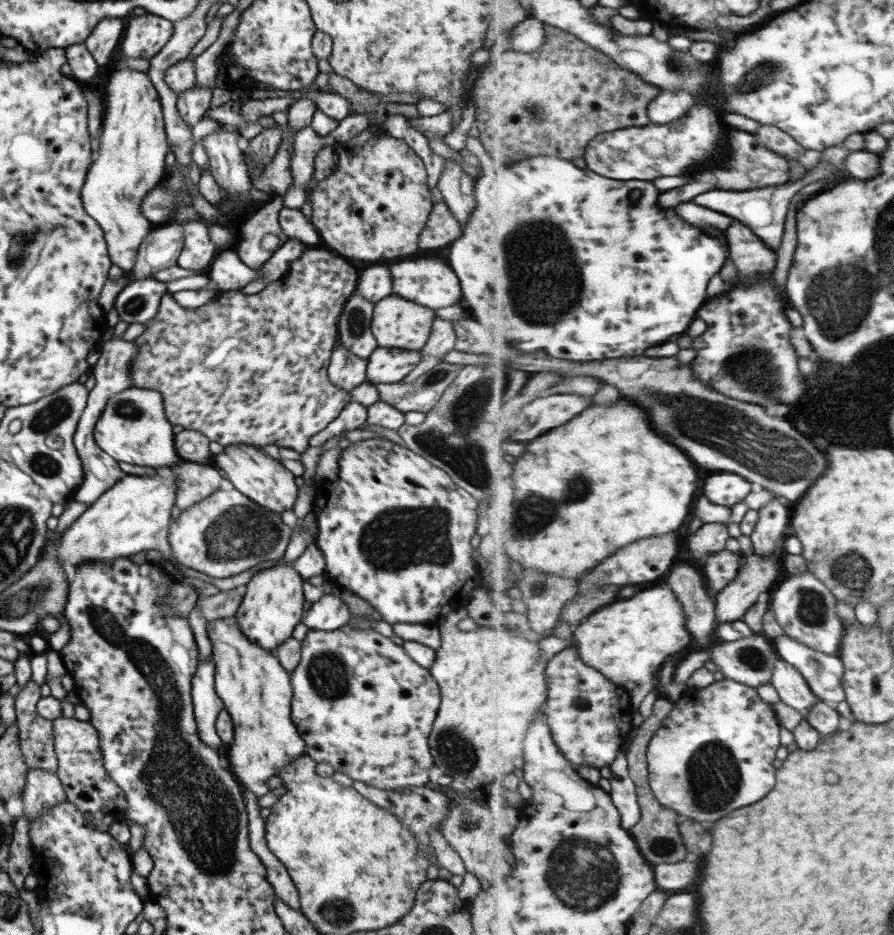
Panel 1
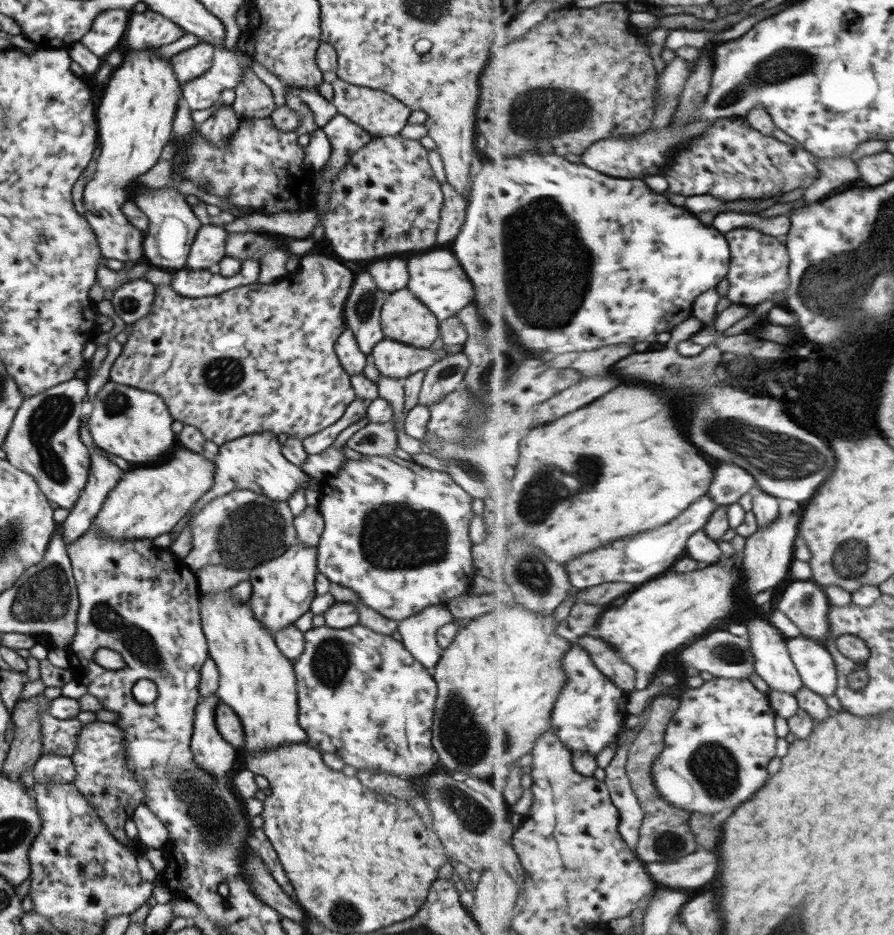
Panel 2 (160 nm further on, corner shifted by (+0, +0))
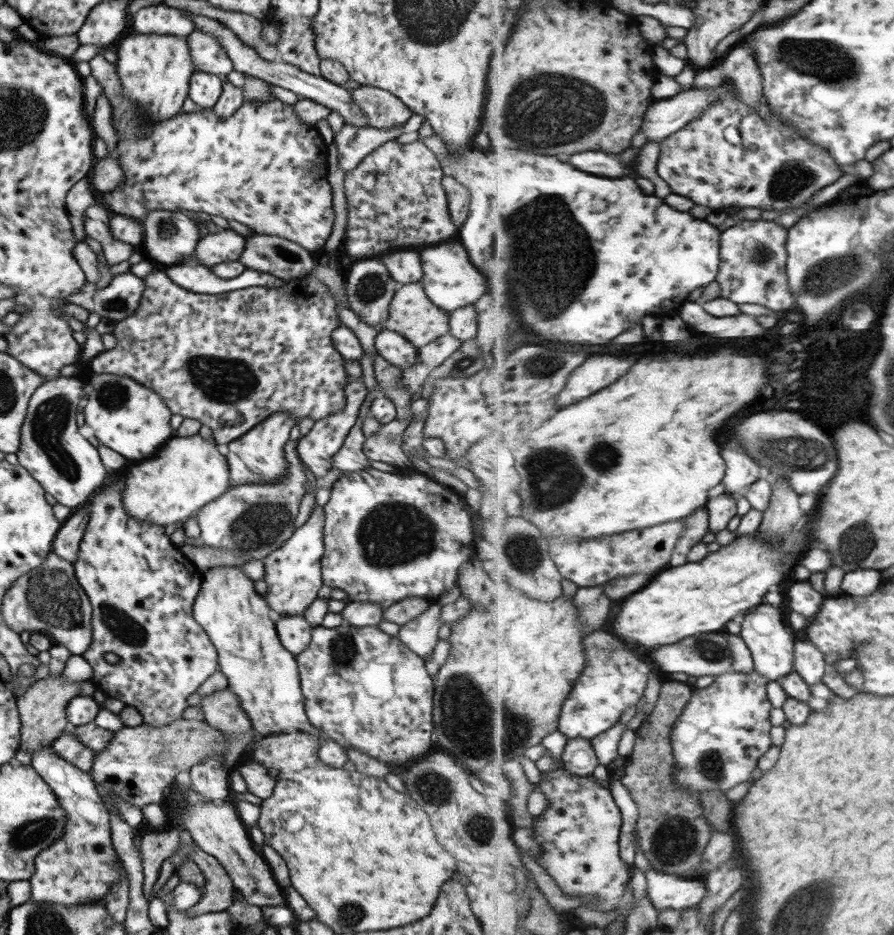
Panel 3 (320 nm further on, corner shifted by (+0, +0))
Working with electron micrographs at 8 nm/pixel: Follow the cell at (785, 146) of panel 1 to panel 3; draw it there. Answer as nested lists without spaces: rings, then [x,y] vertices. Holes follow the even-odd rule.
[[[740,41],[730,49],[723,62],[718,62],[711,70],[696,73],[692,88],[717,88],[725,80],[732,79],[741,92],[740,100],[748,108],[765,103],[764,76],[753,52],[749,43]]]

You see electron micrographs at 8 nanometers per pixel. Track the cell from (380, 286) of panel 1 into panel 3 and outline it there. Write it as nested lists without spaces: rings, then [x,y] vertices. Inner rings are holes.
[[[401,251],[385,255],[383,259],[389,278],[400,285],[418,282],[421,279],[421,261],[418,251]]]

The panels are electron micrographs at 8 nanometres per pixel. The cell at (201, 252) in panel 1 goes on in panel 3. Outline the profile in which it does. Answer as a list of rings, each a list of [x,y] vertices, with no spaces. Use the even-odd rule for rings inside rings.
[[[231,229],[207,233],[201,237],[194,248],[196,264],[211,268],[220,262],[237,261],[245,244],[245,237]]]

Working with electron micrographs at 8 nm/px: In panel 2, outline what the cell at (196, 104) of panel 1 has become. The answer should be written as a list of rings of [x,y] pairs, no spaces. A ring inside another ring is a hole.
[[[223,44],[213,45],[213,61],[211,61],[211,68],[207,69],[201,76],[197,76],[182,84],[182,99],[186,102],[189,110],[203,110],[209,108],[216,103],[219,103],[219,94],[225,88],[233,88],[245,74],[245,70],[251,70],[252,59],[241,54],[236,50],[227,50]]]

